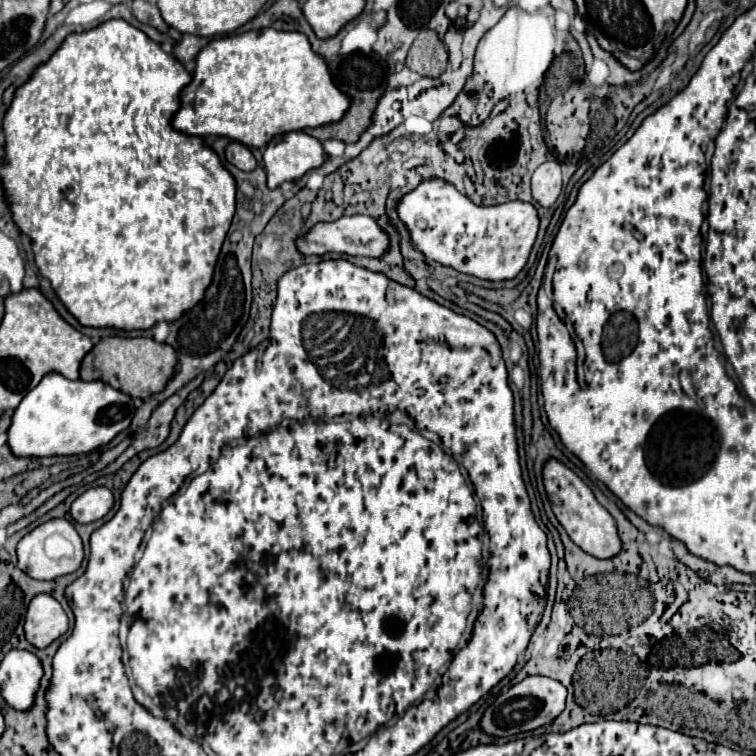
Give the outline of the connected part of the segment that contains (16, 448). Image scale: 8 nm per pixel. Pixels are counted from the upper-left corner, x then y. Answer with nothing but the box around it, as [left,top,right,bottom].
[9,373,135,457]

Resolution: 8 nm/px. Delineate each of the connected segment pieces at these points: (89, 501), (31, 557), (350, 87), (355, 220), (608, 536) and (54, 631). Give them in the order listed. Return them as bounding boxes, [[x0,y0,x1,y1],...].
[[71,487,115,523],[17,519,83,581],[305,53,387,143],[297,215,389,257],[543,457,621,559],[25,595,69,649]]

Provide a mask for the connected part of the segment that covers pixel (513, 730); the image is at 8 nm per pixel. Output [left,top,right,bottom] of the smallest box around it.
[479,677,567,737]

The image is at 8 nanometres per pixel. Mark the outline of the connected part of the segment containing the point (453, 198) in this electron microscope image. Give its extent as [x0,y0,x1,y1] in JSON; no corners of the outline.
[397,179,539,281]

